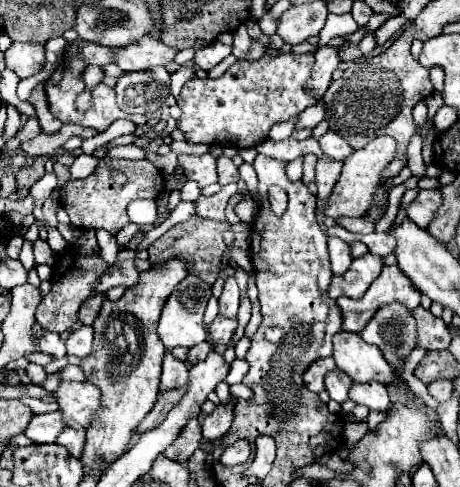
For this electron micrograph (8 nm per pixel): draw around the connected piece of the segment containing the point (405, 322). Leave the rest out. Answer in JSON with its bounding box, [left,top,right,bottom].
[360,304,416,370]

